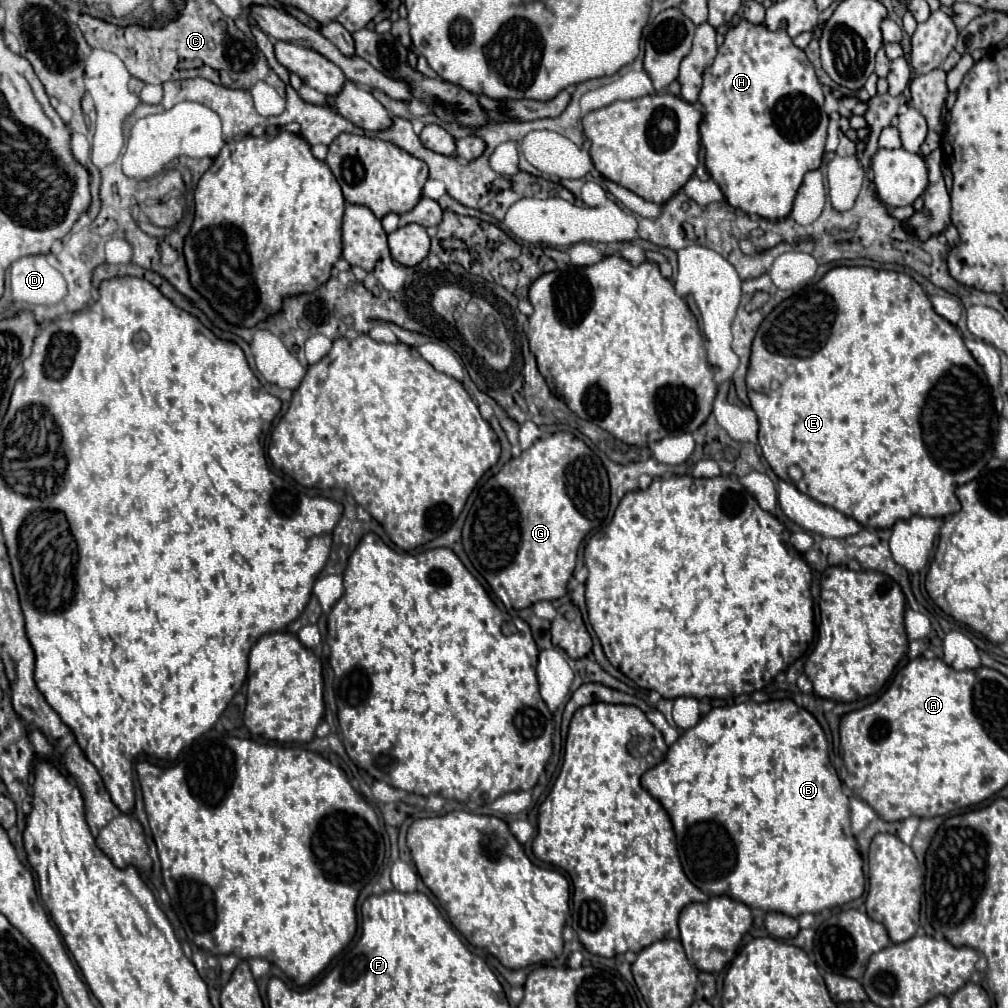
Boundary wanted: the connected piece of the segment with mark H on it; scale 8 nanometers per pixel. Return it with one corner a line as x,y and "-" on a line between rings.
745,18
737,26
731,26
725,34
725,42
717,50
717,56
715,56
713,64
707,66
705,72
703,72
703,88
699,92
699,102
703,106
703,120
699,124
699,134
701,134
701,144
705,148
705,166
707,166
707,172
711,174
711,178
719,184
725,200
733,208
739,208
747,214
757,214
757,216
767,218
767,220
781,220
781,218
789,216
791,208
793,208
795,194
797,194
797,190
803,182
805,172
821,166
829,116
823,112
823,86
819,84
819,80
815,76
813,64
807,60
805,52
801,48
797,48
793,44
793,40
787,36
785,24
781,24
781,28
775,30
775,32
771,32
765,24
751,24

